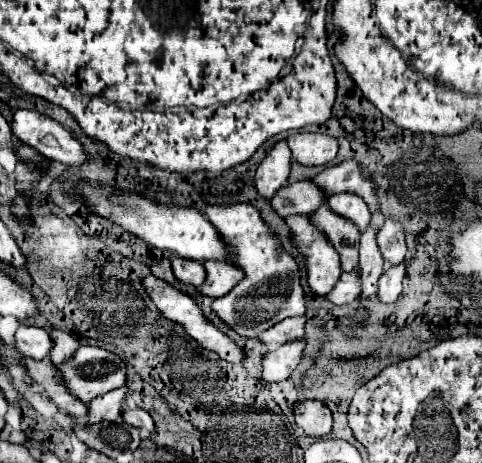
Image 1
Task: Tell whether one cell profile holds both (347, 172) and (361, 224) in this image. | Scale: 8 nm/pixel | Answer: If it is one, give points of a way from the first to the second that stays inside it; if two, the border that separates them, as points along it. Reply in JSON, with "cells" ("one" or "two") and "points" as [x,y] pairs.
{"cells":"two","points":[[327,199],[332,194],[352,193],[364,199],[371,213]]}

